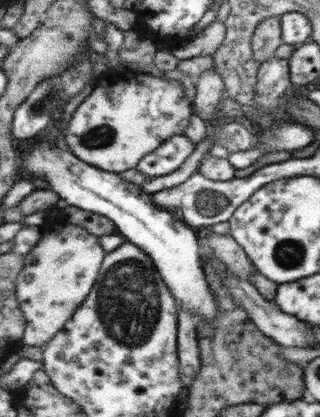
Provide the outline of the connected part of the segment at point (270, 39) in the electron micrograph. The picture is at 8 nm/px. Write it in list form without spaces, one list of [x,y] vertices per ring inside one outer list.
[[[272,16],[259,22],[252,36],[254,59],[258,64],[267,61],[282,44],[280,17]]]

